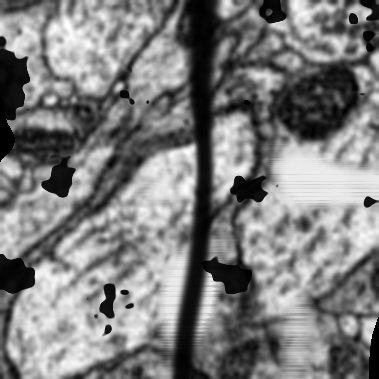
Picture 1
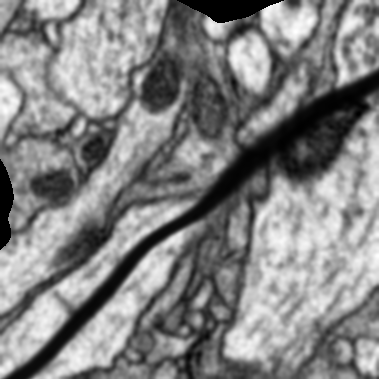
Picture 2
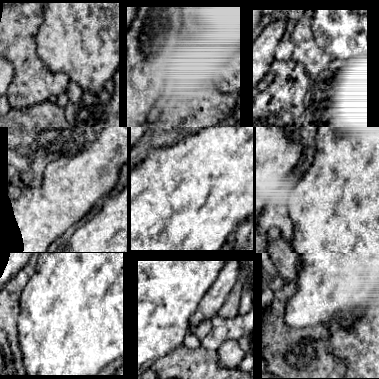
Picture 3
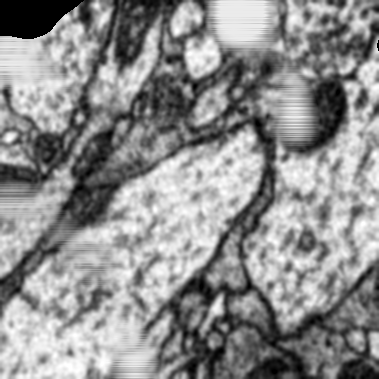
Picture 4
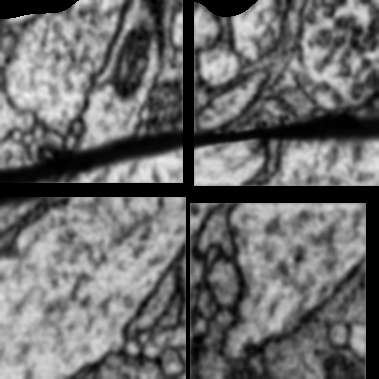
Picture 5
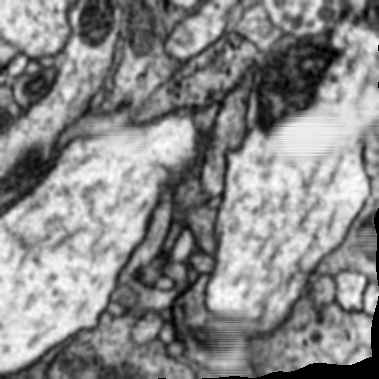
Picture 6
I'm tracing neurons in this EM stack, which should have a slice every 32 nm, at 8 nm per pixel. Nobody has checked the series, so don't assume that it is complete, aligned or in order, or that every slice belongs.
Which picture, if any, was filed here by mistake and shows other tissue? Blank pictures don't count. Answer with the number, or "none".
none

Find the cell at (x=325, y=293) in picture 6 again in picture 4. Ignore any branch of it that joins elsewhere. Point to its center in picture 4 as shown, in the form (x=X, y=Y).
(x=357, y=340)

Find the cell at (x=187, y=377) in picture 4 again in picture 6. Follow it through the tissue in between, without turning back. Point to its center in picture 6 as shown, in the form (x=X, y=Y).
(x=147, y=328)

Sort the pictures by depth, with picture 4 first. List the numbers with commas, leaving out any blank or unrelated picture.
4, 1, 5, 3, 2, 6

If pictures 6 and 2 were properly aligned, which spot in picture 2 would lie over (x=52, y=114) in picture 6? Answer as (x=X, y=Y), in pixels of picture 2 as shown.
(x=109, y=179)

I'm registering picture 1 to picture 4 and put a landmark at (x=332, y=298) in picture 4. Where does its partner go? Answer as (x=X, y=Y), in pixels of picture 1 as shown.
(x=326, y=279)

